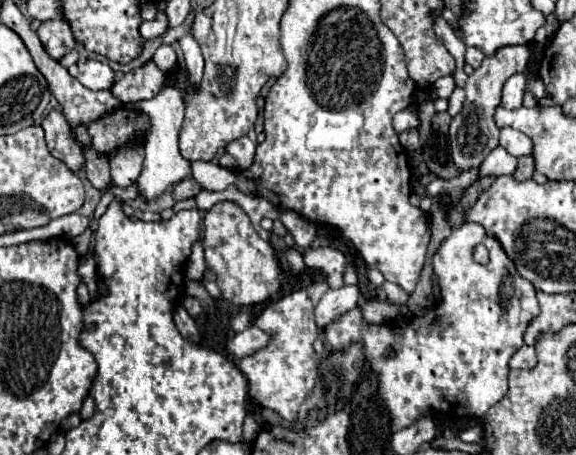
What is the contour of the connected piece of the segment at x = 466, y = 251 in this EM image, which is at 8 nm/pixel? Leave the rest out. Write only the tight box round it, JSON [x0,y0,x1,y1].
[325,223,539,431]

